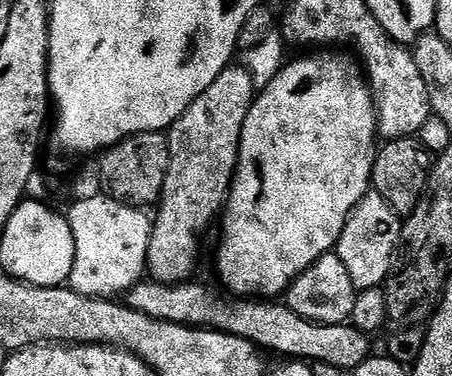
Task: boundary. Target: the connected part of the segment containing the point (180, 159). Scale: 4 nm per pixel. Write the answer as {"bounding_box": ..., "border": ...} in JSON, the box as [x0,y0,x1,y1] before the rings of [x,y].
{"bounding_box":[146,66,256,284],"border":[[[243,66],[225,68],[188,106],[188,110],[168,130],[170,141],[170,161],[168,174],[162,190],[162,198],[156,205],[158,217],[155,215],[150,230],[150,245],[146,259],[146,271],[151,281],[159,284],[184,284],[191,279],[194,267],[198,264],[198,235],[219,219],[220,213],[225,209],[226,198],[230,194],[230,184],[234,180],[234,171],[238,165],[238,147],[244,130],[244,122],[254,105],[256,89],[252,74]]]}

